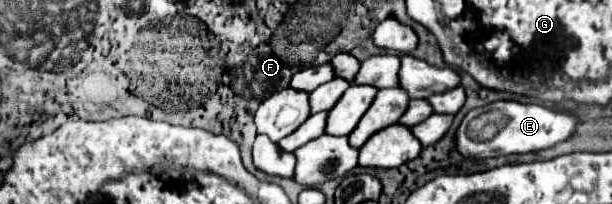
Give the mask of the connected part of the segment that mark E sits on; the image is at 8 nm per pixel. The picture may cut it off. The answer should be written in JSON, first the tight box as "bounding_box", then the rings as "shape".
{"bounding_box":[456,100,578,160],"shape":[[[502,100],[502,102],[494,102],[490,106],[486,106],[486,110],[498,110],[506,116],[506,124],[504,128],[486,142],[472,142],[466,136],[466,126],[468,120],[462,120],[462,124],[456,130],[456,148],[460,150],[460,154],[464,158],[476,158],[476,160],[484,160],[484,158],[496,158],[496,156],[510,156],[510,154],[526,154],[526,152],[538,152],[544,148],[550,148],[562,140],[566,140],[574,128],[578,126],[576,116],[566,114],[566,112],[552,112],[546,106],[540,104],[520,104],[514,100]]]}

